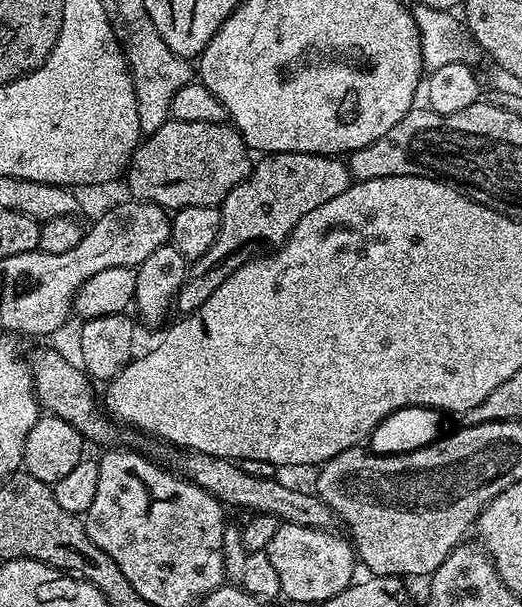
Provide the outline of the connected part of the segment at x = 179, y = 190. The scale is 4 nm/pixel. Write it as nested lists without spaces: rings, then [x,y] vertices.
[[[167,119],[157,131],[149,134],[142,146],[130,155],[130,163],[124,174],[124,182],[130,188],[129,196],[140,201],[151,201],[167,211],[184,207],[221,206],[222,200],[250,174],[252,150],[237,129],[230,123],[184,123]]]

